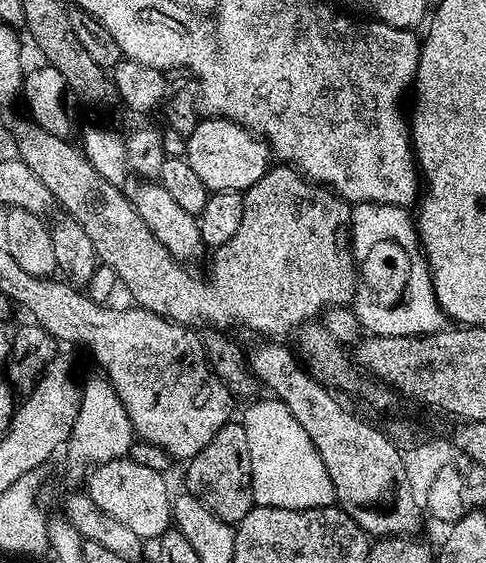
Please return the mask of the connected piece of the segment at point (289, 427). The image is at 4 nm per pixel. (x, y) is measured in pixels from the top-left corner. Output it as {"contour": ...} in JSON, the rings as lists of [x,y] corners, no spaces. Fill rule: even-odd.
{"contour":[[[255,399],[241,414],[245,435],[249,435],[249,459],[253,495],[260,505],[325,508],[335,501],[333,483],[321,463],[317,447],[278,399]]]}

